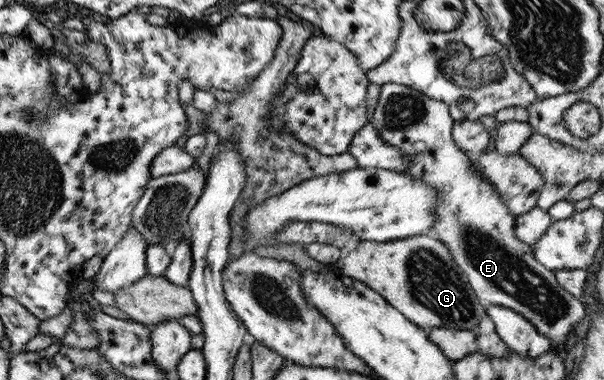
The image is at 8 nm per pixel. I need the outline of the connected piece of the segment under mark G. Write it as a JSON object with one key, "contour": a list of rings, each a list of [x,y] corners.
{"contour":[[[426,235],[389,242],[360,241],[357,248],[344,252],[336,265],[343,275],[366,283],[366,286],[378,291],[378,294],[410,322],[424,329],[444,326],[450,330],[474,331],[487,316],[486,305],[475,296],[466,273],[456,264],[448,248],[439,240],[433,240]]]}

